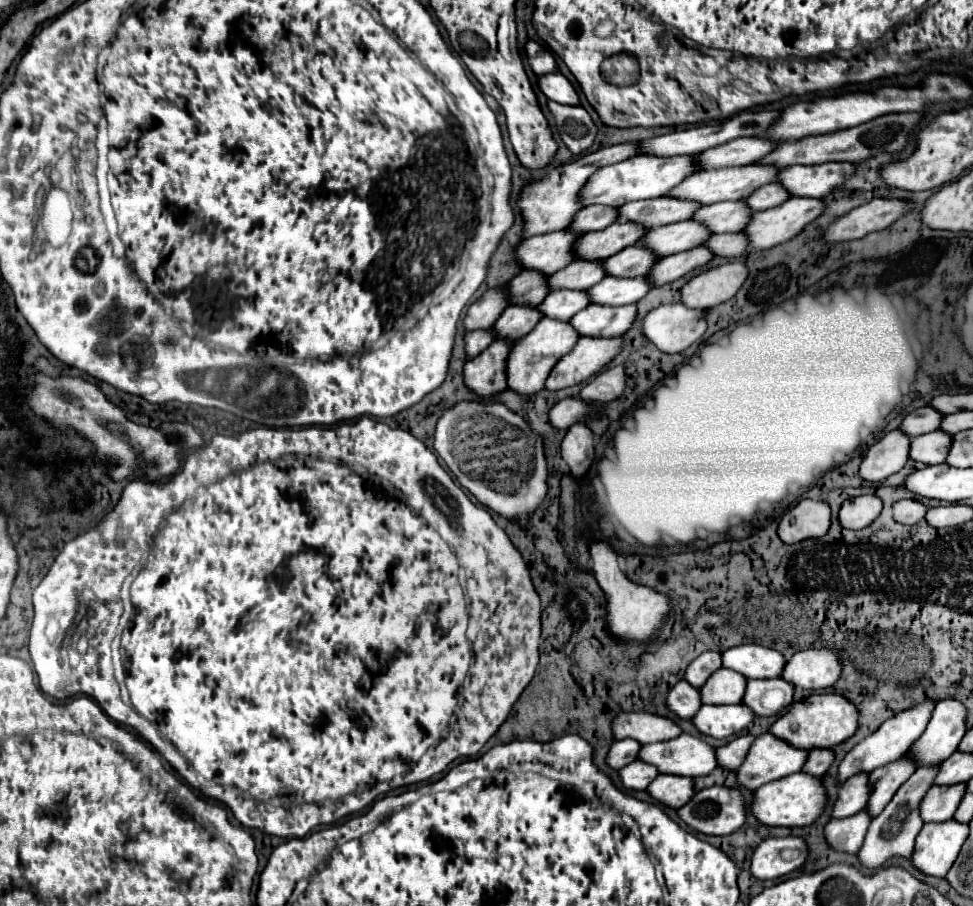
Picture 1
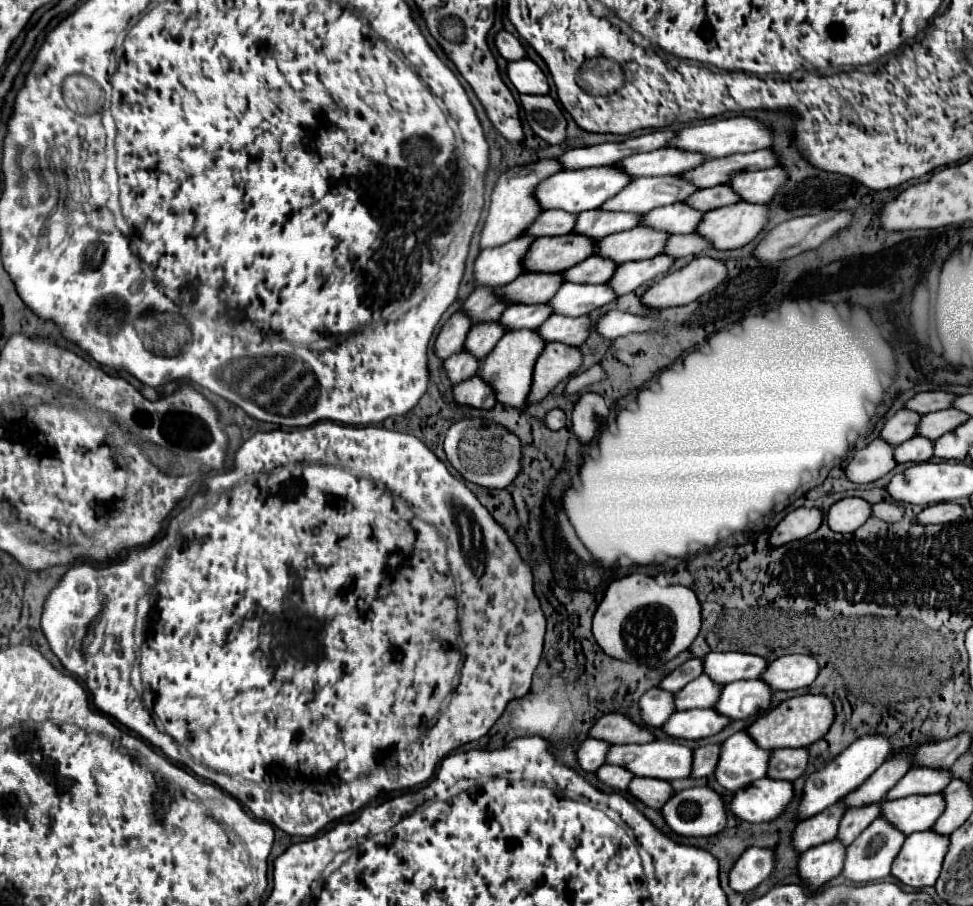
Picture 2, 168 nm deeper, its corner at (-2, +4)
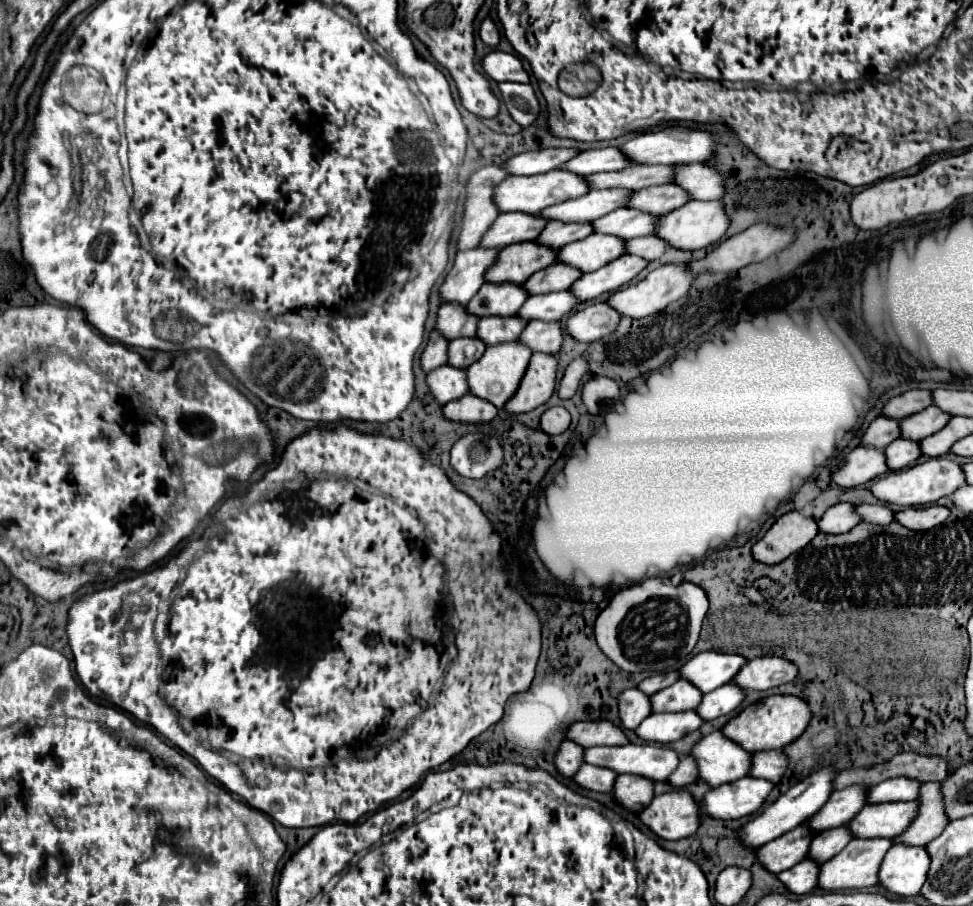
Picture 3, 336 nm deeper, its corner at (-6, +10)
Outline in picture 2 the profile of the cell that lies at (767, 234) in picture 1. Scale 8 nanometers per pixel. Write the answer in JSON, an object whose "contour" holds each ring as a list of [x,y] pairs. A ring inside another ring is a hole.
{"contour":[[[736,202],[704,212],[704,218],[696,226],[696,234],[706,238],[716,250],[742,248],[764,228],[768,208],[760,204]]]}

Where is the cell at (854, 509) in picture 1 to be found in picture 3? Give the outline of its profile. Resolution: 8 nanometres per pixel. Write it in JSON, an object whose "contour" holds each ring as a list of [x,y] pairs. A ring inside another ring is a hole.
{"contour":[[[838,502],[830,506],[824,516],[818,520],[818,528],[828,534],[844,534],[850,532],[860,522],[856,506],[850,502]]]}

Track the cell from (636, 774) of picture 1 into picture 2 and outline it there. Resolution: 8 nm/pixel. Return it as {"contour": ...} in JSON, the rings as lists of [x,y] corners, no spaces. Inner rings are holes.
{"contour":[[[604,764],[604,766],[600,766],[600,770],[596,770],[596,778],[602,784],[610,786],[612,790],[624,792],[628,788],[628,782],[632,780],[632,774],[628,770],[624,770],[624,768],[620,768],[620,766]]]}

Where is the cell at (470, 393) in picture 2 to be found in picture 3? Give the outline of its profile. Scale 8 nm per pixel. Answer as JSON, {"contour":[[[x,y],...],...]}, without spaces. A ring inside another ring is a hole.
{"contour":[[[466,394],[460,400],[452,400],[444,406],[444,416],[450,420],[464,420],[464,422],[490,422],[496,418],[498,408],[484,398],[474,394]]]}

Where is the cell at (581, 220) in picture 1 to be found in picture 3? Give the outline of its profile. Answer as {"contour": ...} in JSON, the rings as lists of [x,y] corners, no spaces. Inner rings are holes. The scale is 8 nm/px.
{"contour":[[[504,212],[496,218],[492,228],[486,232],[482,246],[488,248],[504,248],[516,242],[524,240],[536,240],[540,232],[546,228],[550,220],[536,216],[536,214],[526,214],[526,212]]]}

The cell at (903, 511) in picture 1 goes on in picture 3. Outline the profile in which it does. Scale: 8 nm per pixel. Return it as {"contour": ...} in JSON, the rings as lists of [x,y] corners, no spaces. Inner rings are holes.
{"contour":[[[860,504],[856,506],[856,512],[862,520],[872,520],[874,524],[890,524],[894,520],[894,512],[884,504]]]}

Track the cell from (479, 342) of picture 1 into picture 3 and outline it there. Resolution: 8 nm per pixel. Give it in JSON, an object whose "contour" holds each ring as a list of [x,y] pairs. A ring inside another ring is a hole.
{"contour":[[[444,364],[432,372],[428,372],[428,386],[436,396],[438,404],[448,404],[448,400],[456,400],[468,392],[466,368],[454,368]]]}

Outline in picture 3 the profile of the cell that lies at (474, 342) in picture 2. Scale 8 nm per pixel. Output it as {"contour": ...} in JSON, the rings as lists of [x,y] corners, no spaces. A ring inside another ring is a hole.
{"contour":[[[456,338],[450,342],[448,346],[448,364],[456,366],[456,368],[468,368],[468,364],[476,362],[486,350],[486,344],[478,338]]]}

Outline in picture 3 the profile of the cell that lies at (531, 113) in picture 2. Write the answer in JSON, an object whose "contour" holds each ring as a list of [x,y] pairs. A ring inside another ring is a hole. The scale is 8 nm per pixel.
{"contour":[[[502,82],[498,86],[500,98],[512,118],[520,126],[532,126],[540,116],[540,102],[536,98],[536,92],[530,84],[516,84],[516,82]]]}

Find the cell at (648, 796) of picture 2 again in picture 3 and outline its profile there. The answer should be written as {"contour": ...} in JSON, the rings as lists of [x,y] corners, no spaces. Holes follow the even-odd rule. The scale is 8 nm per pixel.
{"contour":[[[622,774],[614,784],[614,798],[632,812],[642,812],[654,798],[654,780],[634,774]]]}

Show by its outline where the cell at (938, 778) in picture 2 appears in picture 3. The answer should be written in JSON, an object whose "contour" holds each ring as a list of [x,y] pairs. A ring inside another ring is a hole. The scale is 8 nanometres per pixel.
{"contour":[[[896,776],[890,780],[884,780],[876,784],[870,794],[868,802],[872,804],[882,804],[882,802],[900,802],[900,800],[916,800],[920,794],[922,782],[906,776]]]}

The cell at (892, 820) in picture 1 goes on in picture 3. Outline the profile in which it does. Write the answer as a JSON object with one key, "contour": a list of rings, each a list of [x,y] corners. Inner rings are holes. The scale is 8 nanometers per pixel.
{"contour":[[[856,838],[852,840],[840,854],[836,854],[832,860],[822,864],[820,872],[820,888],[824,890],[860,890],[878,884],[878,872],[882,858],[892,846],[892,838]]]}

